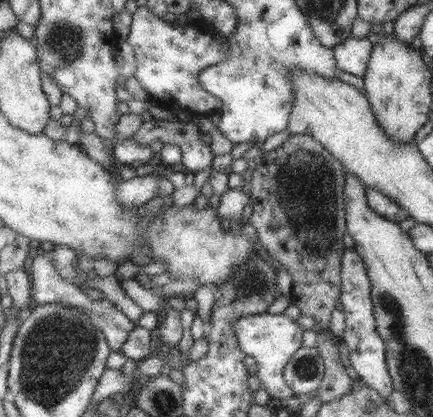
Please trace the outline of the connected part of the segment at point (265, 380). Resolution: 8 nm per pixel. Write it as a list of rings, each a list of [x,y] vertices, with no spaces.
[[[265,312],[258,315],[241,316],[231,322],[231,327],[233,327],[233,335],[237,339],[238,348],[246,356],[253,357],[255,360],[254,386],[265,390],[271,399],[284,399],[293,395],[284,382],[282,372],[292,354],[300,348],[303,332],[301,325],[297,325],[295,319],[288,318],[284,313],[269,314]]]

